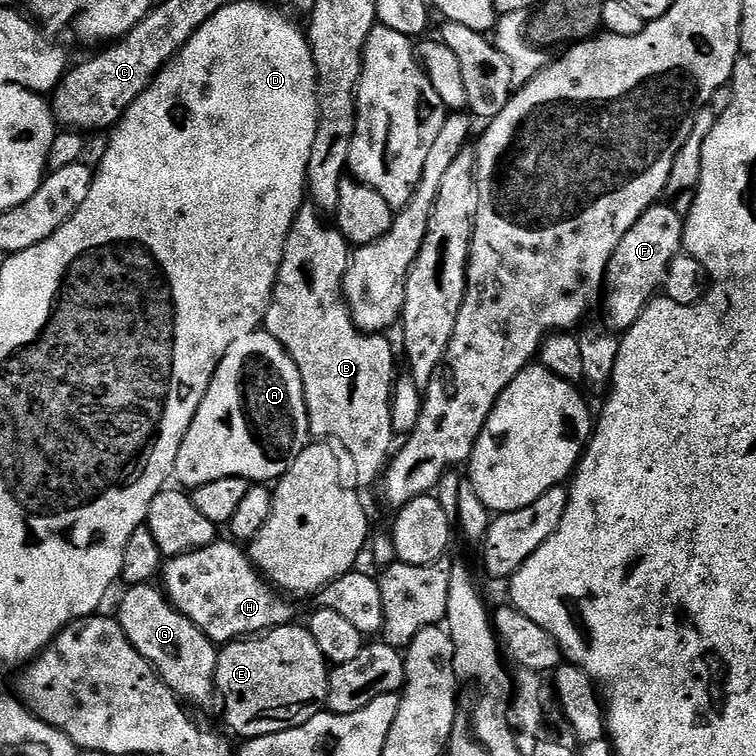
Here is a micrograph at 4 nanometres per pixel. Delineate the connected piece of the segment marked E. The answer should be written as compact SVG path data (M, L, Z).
M303 623L283 624L251 638L231 640L216 653L216 690L219 703L224 703L224 720L240 735L241 741L262 738L310 722L328 703L327 658L318 650L318 642Z

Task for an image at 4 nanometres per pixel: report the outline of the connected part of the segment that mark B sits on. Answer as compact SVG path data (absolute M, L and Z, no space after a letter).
M305 203L286 238L284 257L278 270L276 285L272 287L272 300L264 315L263 327L290 354L302 374L302 386L308 411L308 431L313 437L340 440L339 447L348 451L356 480L360 484L377 483L393 455L392 444L392 375L396 360L392 357L392 344L384 334L361 332L352 321L352 314L344 300L344 275L350 259L350 245L340 229L324 220L319 208Z

